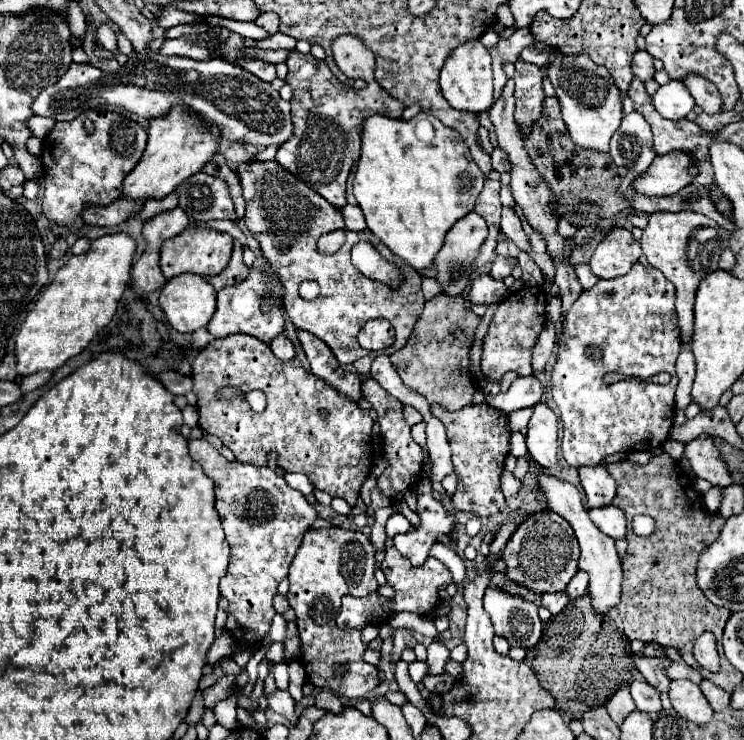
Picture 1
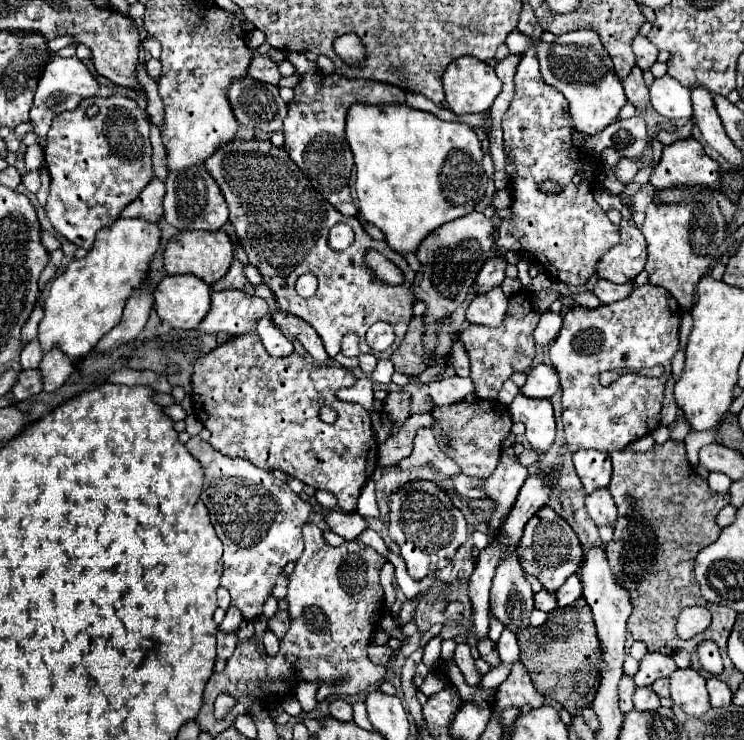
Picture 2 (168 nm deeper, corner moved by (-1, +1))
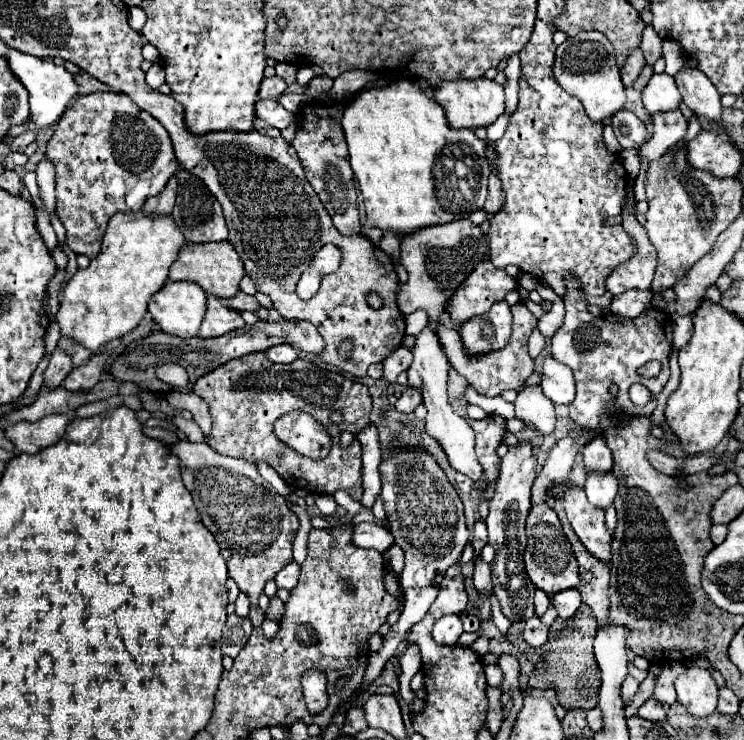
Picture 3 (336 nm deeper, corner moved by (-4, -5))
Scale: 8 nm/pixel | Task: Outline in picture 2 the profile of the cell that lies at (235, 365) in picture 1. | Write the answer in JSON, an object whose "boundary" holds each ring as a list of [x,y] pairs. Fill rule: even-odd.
{"boundary":[[[258,334],[236,336],[224,346],[212,350],[194,364],[192,372],[192,402],[196,418],[212,432],[210,444],[214,450],[226,456],[238,456],[250,460],[254,466],[264,470],[282,470],[288,476],[298,478],[300,482],[312,486],[314,490],[330,490],[338,498],[338,506],[344,512],[356,510],[356,500],[366,480],[372,476],[378,462],[378,444],[372,432],[370,414],[364,406],[356,402],[340,402],[336,390],[352,386],[356,376],[342,366],[310,364],[304,356],[292,352],[284,358],[270,356]],[[322,406],[332,406],[338,412],[334,424],[324,424],[318,420],[318,410]]]}

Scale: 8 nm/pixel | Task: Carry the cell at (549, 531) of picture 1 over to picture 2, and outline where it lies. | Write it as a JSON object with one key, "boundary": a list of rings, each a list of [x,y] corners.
{"boundary":[[[544,506],[528,520],[524,528],[524,536],[520,540],[520,562],[524,566],[524,572],[538,578],[544,590],[554,592],[566,582],[568,576],[576,574],[576,570],[580,568],[580,542],[576,542],[576,534],[572,534],[572,528],[552,508]]]}

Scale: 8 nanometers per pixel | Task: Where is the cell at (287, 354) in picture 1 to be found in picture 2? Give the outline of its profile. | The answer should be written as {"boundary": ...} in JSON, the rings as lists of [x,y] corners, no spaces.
{"boundary":[[[266,314],[266,316],[262,316],[262,318],[258,320],[258,324],[256,324],[256,334],[260,336],[260,340],[262,340],[266,352],[272,354],[272,356],[288,356],[288,354],[294,352],[292,342],[272,324],[270,314]]]}

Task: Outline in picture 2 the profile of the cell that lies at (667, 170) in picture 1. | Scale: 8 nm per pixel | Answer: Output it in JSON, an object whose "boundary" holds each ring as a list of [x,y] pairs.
{"boundary":[[[696,138],[678,140],[664,146],[660,164],[650,176],[650,184],[658,190],[672,186],[694,186],[708,184],[714,186],[718,180],[718,162],[712,160]]]}

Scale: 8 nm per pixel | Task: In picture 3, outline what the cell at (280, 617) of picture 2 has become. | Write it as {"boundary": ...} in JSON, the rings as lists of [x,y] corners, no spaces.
{"boundary":[[[271,598],[271,604],[269,604],[269,610],[265,612],[265,616],[275,622],[281,622],[283,612],[285,612],[285,604],[279,598]]]}

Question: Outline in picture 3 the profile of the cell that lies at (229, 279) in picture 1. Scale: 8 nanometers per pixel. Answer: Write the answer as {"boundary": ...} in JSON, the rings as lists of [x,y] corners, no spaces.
{"boundary":[[[239,290],[233,298],[225,300],[225,304],[227,304],[229,308],[233,308],[233,310],[249,310],[249,312],[257,314],[259,320],[267,320],[267,308],[263,308],[263,306],[255,300],[255,296],[245,294],[243,290]]]}

